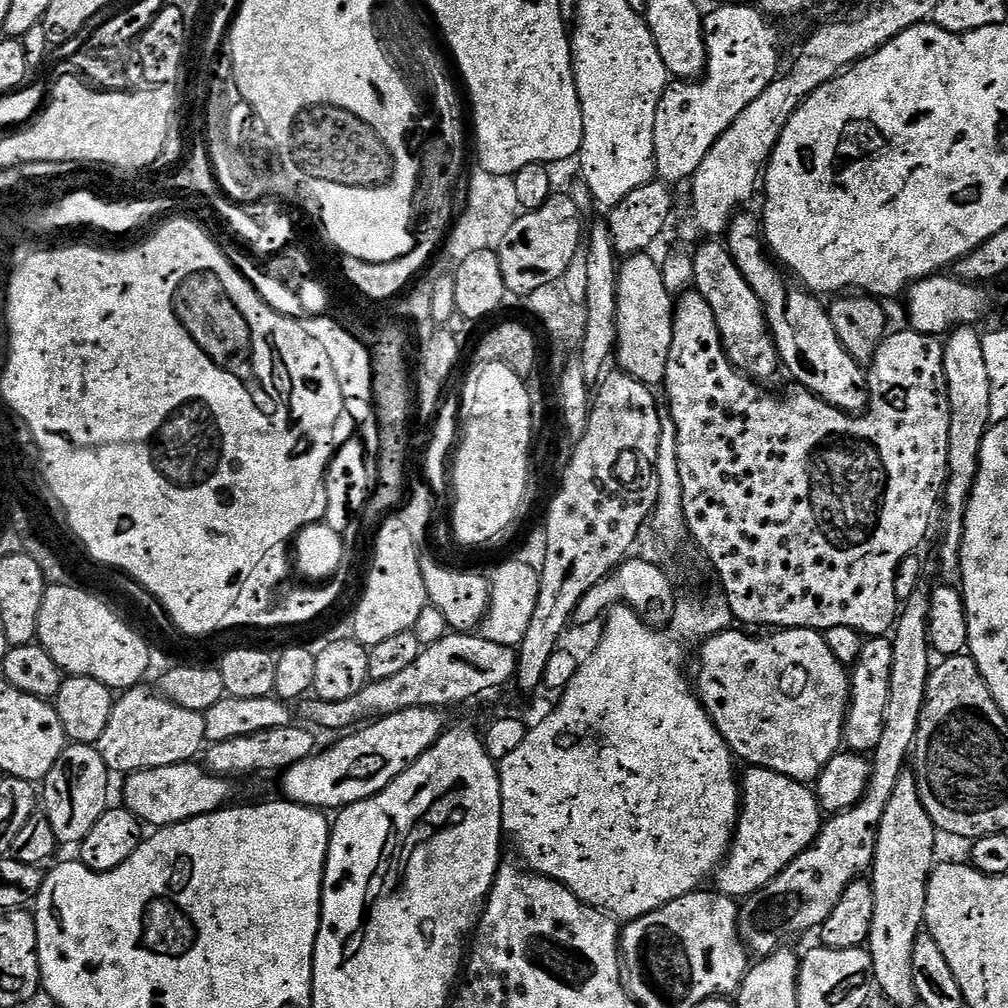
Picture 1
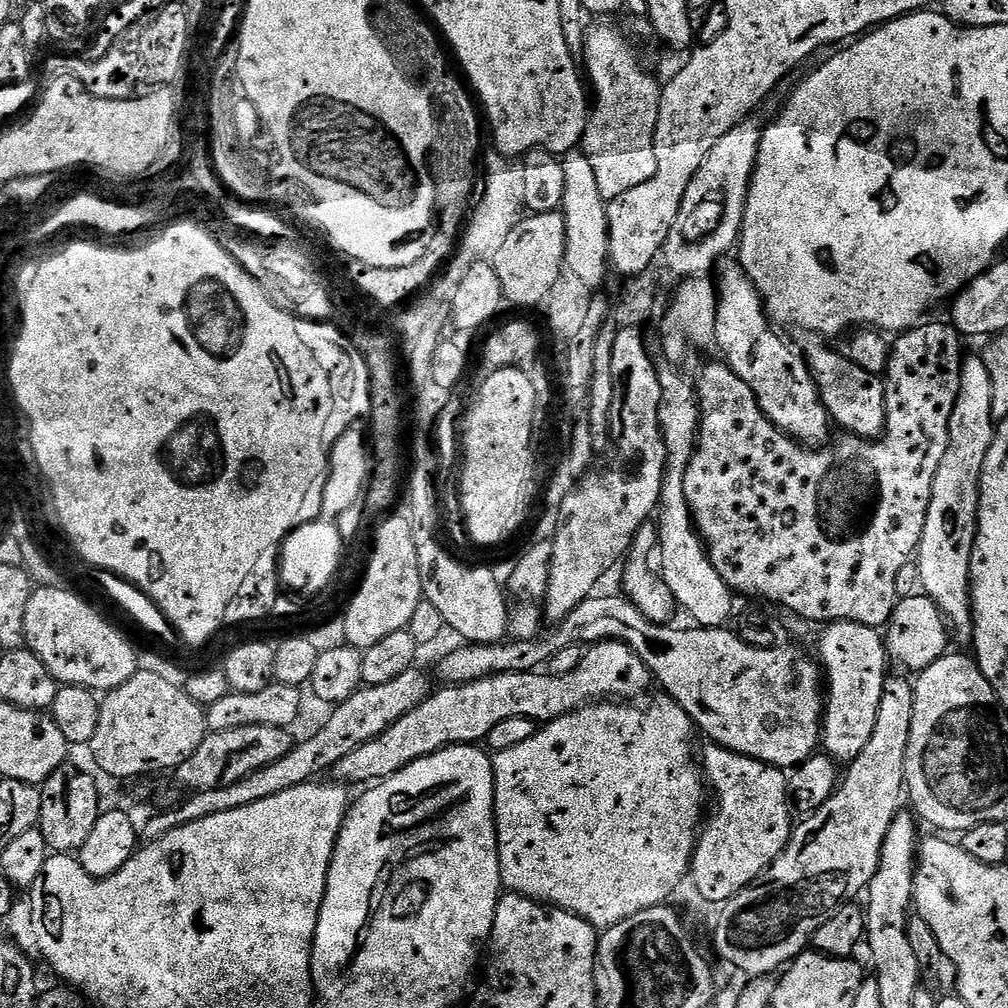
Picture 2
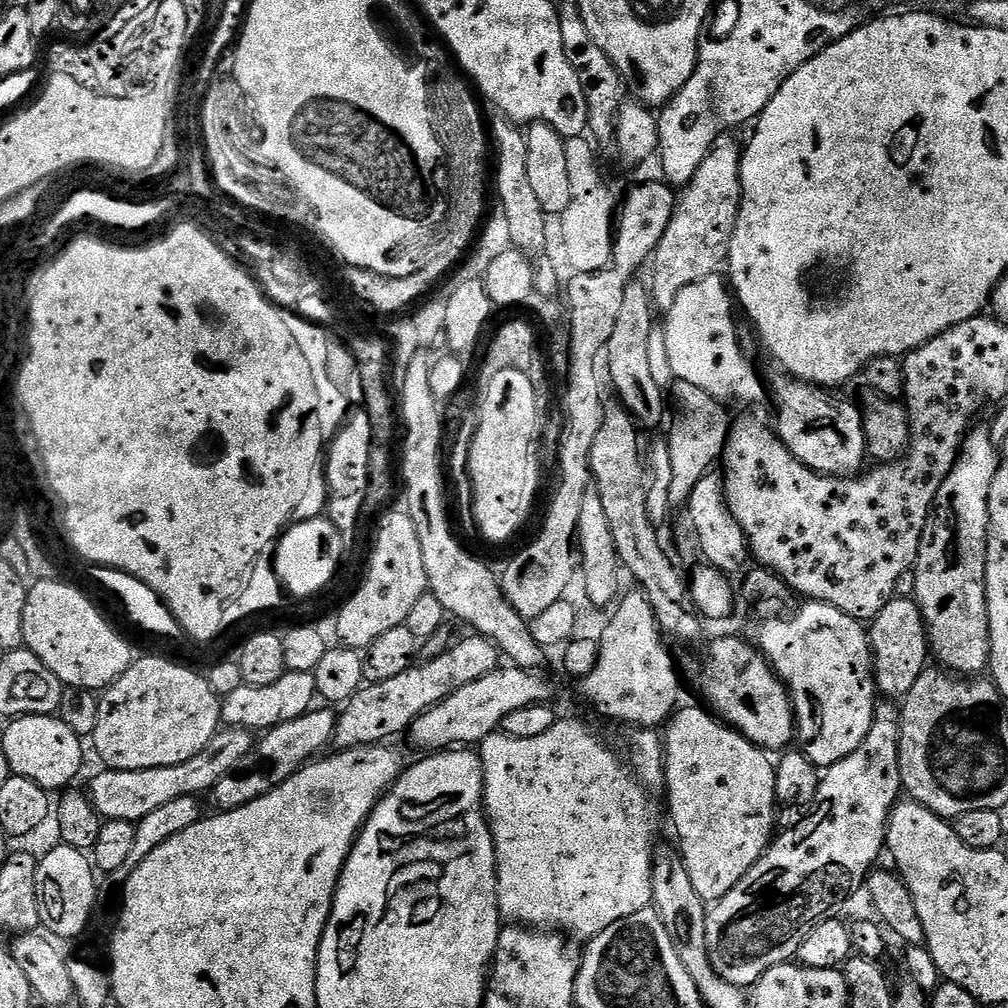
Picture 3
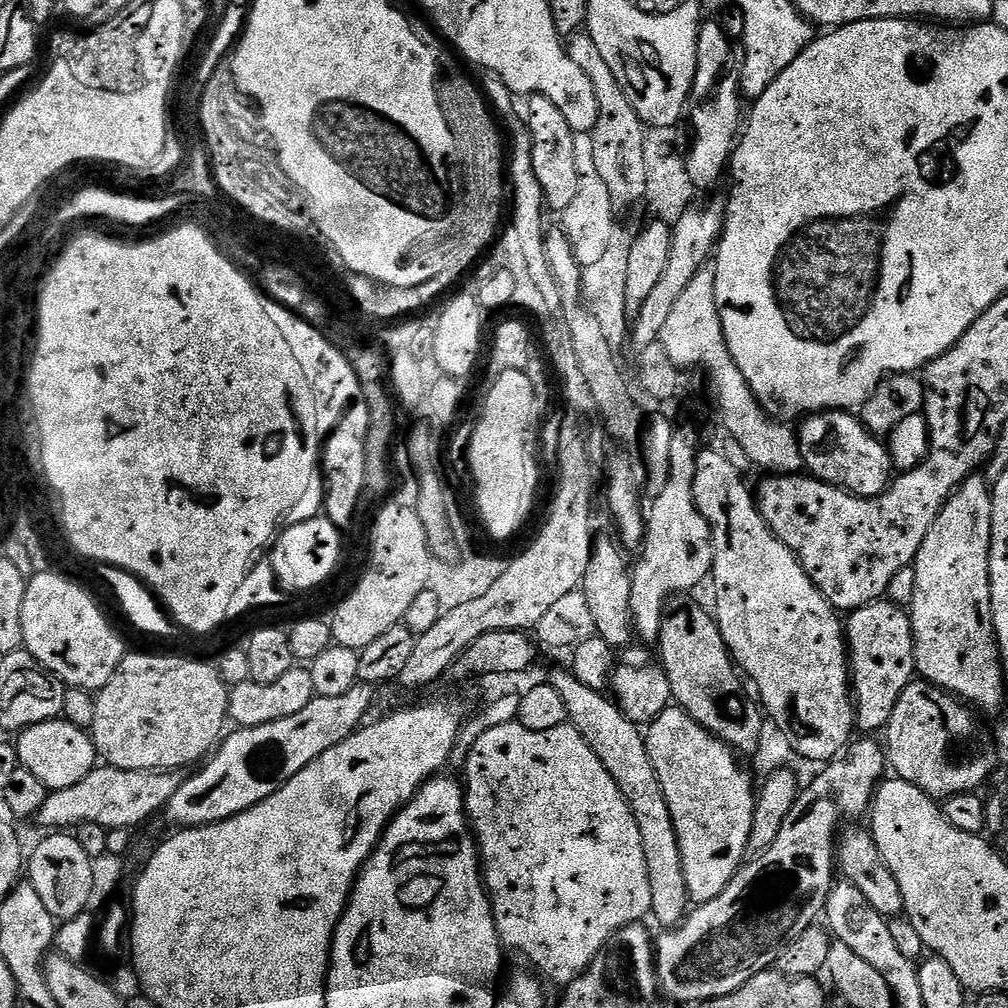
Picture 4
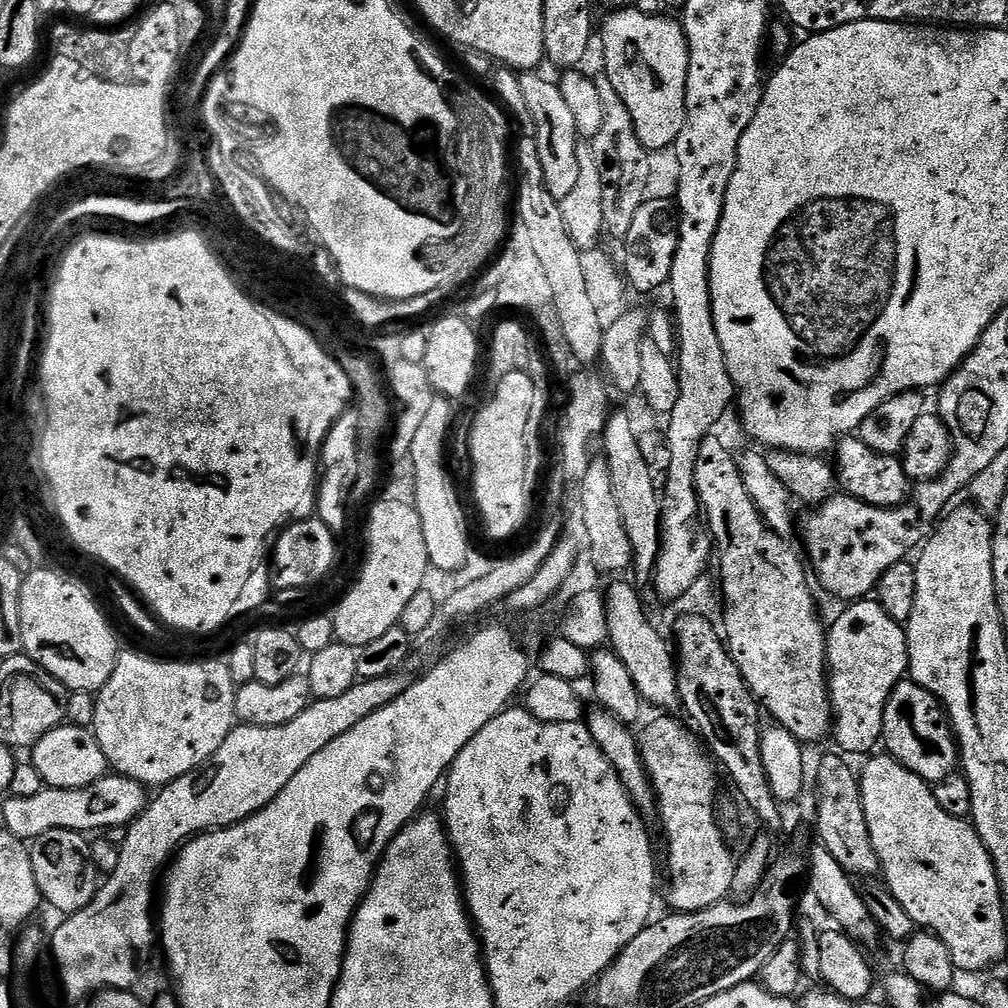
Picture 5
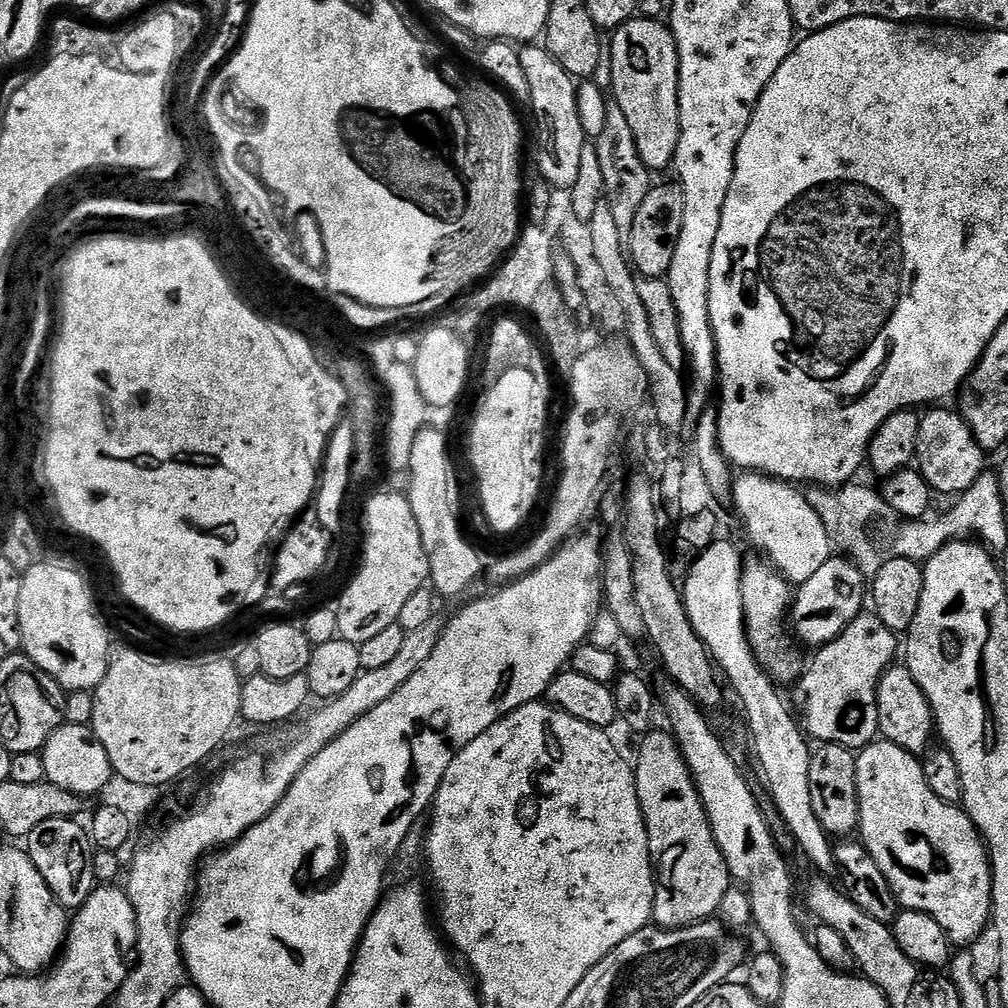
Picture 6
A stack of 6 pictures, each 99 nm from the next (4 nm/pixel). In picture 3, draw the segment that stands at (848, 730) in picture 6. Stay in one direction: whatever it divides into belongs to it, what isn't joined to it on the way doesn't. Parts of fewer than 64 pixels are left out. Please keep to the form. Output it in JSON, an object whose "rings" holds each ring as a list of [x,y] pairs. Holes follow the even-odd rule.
{"rings":[[[894,598],[870,621],[870,639],[872,642],[872,666],[876,669],[876,686],[879,695],[884,698],[903,698],[918,682],[918,678],[929,667],[930,645],[928,642],[928,628],[924,625],[924,616],[920,613],[920,606],[912,598]]]}

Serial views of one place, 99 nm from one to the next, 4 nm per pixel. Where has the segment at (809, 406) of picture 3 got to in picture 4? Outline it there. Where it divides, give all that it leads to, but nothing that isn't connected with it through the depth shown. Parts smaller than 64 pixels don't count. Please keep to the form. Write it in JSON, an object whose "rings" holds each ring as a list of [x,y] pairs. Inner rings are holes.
{"rings":[[[848,410],[813,412],[803,417],[798,439],[807,471],[823,484],[832,484],[852,496],[880,496],[894,479],[892,456],[883,439],[871,436],[859,415]]]}

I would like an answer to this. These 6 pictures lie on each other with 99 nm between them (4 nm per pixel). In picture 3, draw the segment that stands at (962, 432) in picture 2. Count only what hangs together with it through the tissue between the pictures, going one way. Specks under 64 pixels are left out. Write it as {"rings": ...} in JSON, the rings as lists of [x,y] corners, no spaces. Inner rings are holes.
{"rings":[[[969,427],[967,436],[960,443],[960,453],[950,470],[950,474],[942,482],[938,494],[932,503],[932,513],[928,515],[928,521],[924,527],[924,533],[918,546],[914,571],[916,574],[915,601],[920,606],[920,613],[924,616],[924,625],[928,628],[928,642],[933,657],[941,660],[943,667],[952,674],[980,674],[988,668],[988,655],[990,654],[990,638],[988,637],[988,607],[986,606],[986,590],[984,589],[984,575],[986,574],[986,546],[988,545],[988,523],[990,522],[990,486],[994,486],[994,474],[998,474],[1000,465],[1000,448],[992,443],[992,433],[987,427]]]}

